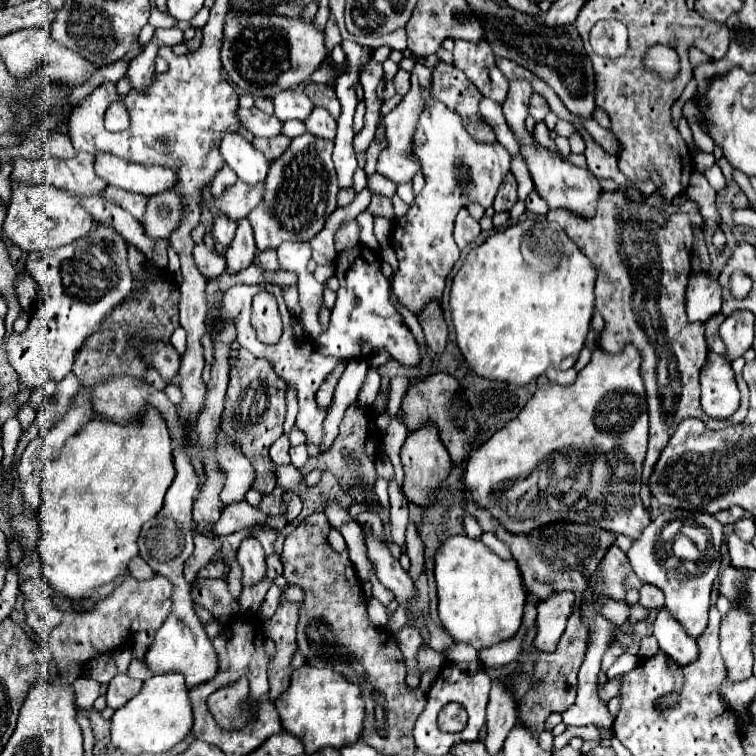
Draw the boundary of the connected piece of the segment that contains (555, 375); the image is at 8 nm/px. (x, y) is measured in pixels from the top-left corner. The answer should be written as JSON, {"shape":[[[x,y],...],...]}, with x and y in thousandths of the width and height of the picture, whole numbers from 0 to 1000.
{"shape":[[[759,485],[749,488],[749,491],[735,491],[735,488],[722,491],[722,499],[735,509],[757,509],[762,504],[762,496],[765,496],[765,491]]]}

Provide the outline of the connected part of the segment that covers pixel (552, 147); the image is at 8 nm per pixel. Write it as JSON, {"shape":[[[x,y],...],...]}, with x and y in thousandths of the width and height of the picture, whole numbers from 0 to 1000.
{"shape":[[[709,163],[706,184],[709,184],[717,194],[722,194],[725,200],[741,202],[741,200],[738,200],[738,194],[735,194],[735,189],[733,189],[733,184],[728,184],[728,179],[725,179],[725,168],[722,168],[722,163]]]}

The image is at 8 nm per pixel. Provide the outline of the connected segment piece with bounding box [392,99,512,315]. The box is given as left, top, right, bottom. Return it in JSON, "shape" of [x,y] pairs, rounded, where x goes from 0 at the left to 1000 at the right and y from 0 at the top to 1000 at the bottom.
{"shape":[[[566,134],[550,179],[548,202],[558,216],[563,245],[550,261],[542,279],[524,290],[521,298],[521,332],[526,340],[526,361],[521,366],[521,385],[526,396],[553,417],[569,398],[585,393],[587,372],[608,343],[606,324],[598,313],[601,287],[608,274],[624,266],[648,274],[653,258],[675,226],[675,202],[664,192],[643,192],[627,187],[608,163],[608,155],[579,134]]]}

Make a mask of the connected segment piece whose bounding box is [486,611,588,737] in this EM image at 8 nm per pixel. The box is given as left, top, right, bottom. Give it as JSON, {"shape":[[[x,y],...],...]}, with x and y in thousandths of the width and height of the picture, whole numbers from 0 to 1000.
{"shape":[[[759,808],[751,819],[751,829],[749,829],[746,840],[738,848],[735,861],[717,864],[706,872],[690,872],[690,877],[685,877],[683,882],[680,882],[680,877],[672,877],[664,885],[643,882],[648,896],[669,896],[672,893],[672,903],[677,903],[677,914],[685,927],[685,954],[690,954],[704,967],[706,975],[712,975],[720,967],[720,954],[728,943],[743,943],[759,930],[762,893],[770,880],[770,869],[775,864],[775,848],[778,848],[775,827],[767,821],[767,808]]]}

